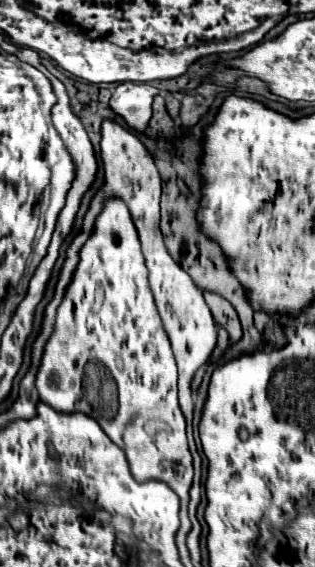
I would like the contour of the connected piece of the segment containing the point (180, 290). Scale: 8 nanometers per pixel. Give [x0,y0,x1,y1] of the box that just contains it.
[101,126,217,470]

